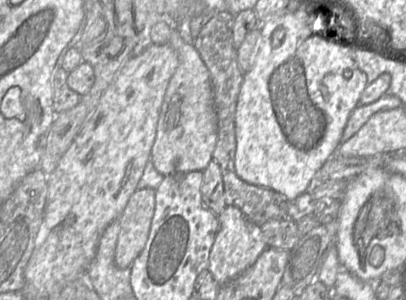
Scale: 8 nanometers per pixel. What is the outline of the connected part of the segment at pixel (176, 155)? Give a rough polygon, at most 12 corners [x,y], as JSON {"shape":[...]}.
{"shape":[[170,21],[150,30],[179,60],[150,160],[163,176],[204,171],[217,141],[209,71]]}

